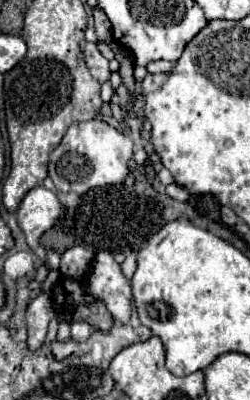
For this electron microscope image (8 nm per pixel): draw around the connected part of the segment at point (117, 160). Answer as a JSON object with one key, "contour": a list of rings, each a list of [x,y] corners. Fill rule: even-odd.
{"contour":[[[92,119],[74,123],[64,135],[62,143],[50,155],[50,179],[60,193],[86,193],[92,187],[118,185],[128,175],[128,161],[132,159],[132,139],[104,121]]]}

